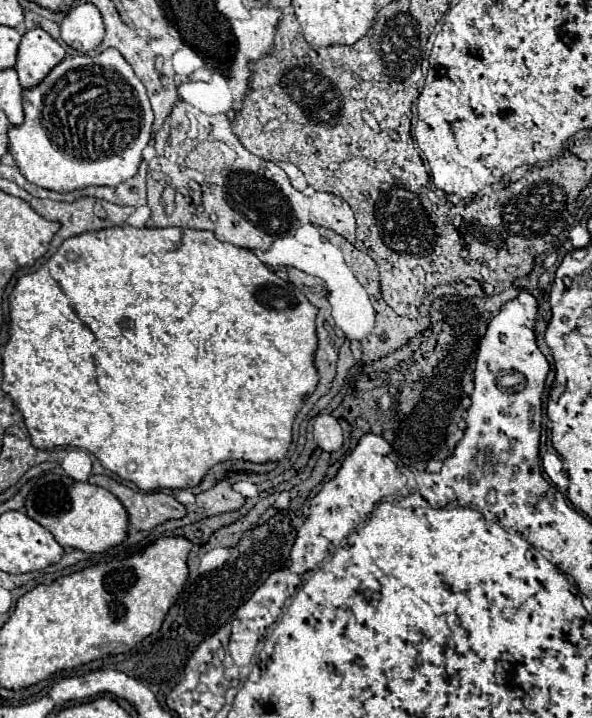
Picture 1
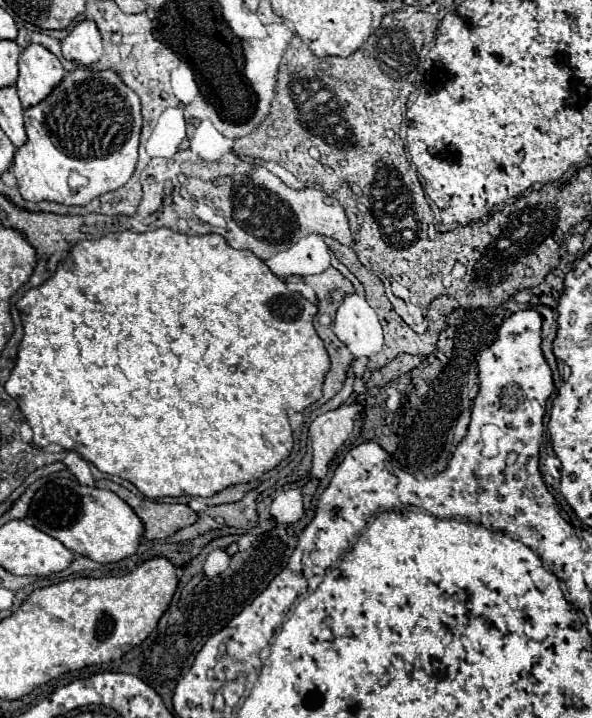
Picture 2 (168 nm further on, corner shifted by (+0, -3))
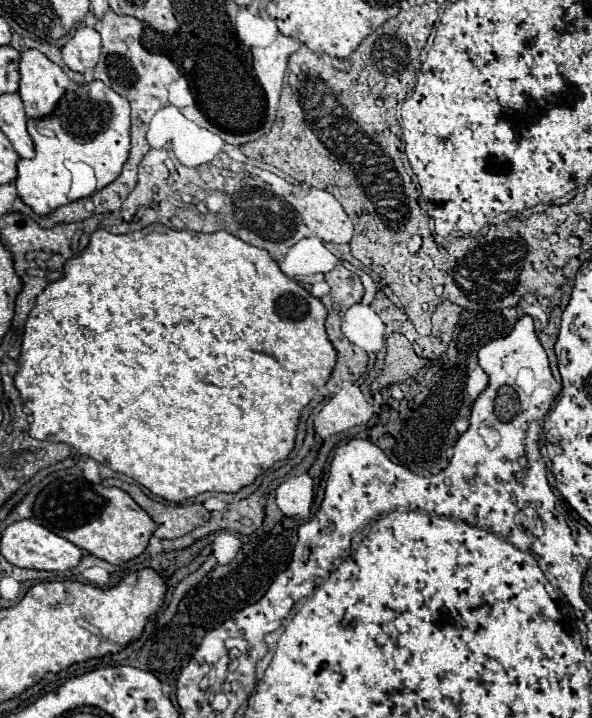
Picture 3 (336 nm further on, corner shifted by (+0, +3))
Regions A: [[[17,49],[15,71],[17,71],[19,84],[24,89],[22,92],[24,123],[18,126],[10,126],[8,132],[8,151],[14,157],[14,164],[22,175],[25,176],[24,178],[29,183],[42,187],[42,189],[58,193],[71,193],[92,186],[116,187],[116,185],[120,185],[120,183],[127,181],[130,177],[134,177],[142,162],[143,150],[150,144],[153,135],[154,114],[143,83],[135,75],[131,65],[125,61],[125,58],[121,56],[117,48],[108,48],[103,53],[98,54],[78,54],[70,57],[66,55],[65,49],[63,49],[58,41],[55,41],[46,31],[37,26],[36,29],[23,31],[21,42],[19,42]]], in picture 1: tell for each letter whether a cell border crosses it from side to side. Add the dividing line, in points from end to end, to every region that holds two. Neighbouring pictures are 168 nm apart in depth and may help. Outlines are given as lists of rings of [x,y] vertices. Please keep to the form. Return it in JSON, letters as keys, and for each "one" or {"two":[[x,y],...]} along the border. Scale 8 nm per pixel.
{"A":{"two":[[66,55],[38,83],[24,90]]}}

